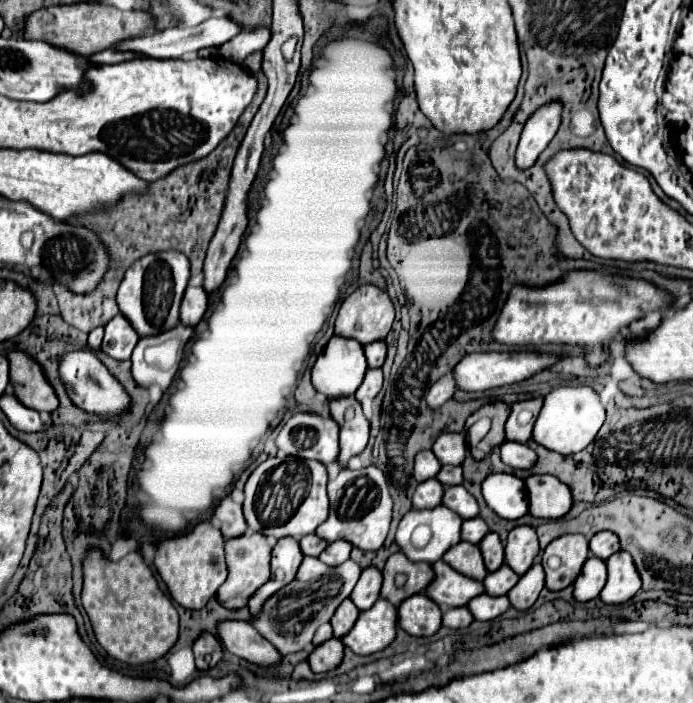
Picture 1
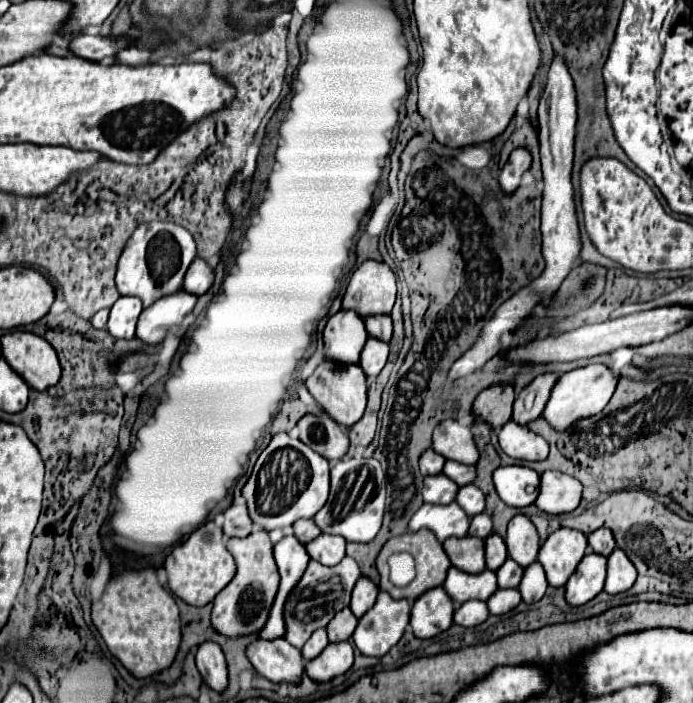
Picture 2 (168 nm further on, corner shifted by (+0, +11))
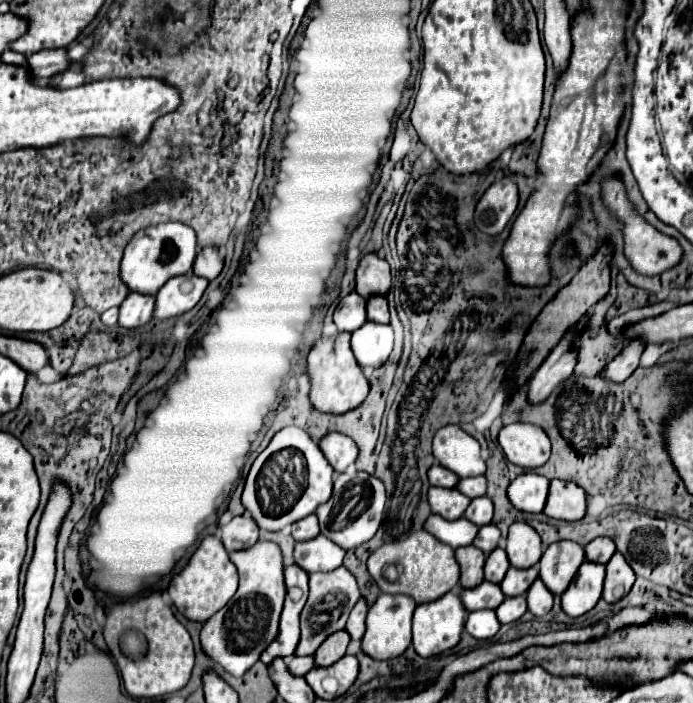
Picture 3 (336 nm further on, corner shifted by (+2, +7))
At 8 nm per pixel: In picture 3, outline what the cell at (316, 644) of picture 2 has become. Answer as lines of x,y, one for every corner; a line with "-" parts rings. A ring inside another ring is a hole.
292,655
292,657
286,657
286,665
288,665
288,671
294,677
304,677
312,669
314,657
298,657
298,655

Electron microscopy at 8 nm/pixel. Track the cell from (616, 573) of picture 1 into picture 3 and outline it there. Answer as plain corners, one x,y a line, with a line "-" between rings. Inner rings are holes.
614,553
612,559
606,563
606,581
604,581
604,601
606,603
616,603
620,601
634,585
634,571
626,563
622,553

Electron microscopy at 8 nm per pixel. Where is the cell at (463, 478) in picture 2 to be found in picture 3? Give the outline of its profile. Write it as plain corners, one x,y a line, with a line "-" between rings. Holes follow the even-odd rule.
478,475
478,477
468,477
468,479
460,479
460,483
456,485
456,489
460,493
464,493
466,497
470,499
476,499
476,497
484,497
486,495
486,477
484,475

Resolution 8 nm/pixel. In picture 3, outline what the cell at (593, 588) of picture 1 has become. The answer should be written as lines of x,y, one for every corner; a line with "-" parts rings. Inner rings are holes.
584,561
580,565
574,581
562,593
562,609
570,617
580,617
598,603
598,599
602,597
604,573
606,573
606,567
600,563

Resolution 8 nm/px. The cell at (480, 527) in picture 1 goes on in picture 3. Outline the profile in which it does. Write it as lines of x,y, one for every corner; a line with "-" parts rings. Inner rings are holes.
484,525
480,527
476,539
472,541
472,545
476,545
478,549
482,549
486,555
492,553
498,547
498,539
500,539
500,531
496,529
496,525

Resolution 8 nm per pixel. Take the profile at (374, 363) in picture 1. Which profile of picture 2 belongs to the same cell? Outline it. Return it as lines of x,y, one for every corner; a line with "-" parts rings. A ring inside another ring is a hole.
390,315
366,317
366,331
368,331
370,337
390,341
390,337
392,337
392,319
390,319

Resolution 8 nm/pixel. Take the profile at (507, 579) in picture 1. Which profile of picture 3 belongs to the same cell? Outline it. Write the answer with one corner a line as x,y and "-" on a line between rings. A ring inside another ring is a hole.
510,567
504,581
500,583
502,587
502,593
506,597
518,597
518,595
524,595
528,591
528,587
534,583
534,579
538,577
538,571
534,567
530,569
516,569
516,567

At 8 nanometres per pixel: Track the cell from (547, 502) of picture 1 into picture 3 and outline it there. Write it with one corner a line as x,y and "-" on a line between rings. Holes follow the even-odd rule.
554,479
544,513
552,519
580,521
586,515
586,491
574,483

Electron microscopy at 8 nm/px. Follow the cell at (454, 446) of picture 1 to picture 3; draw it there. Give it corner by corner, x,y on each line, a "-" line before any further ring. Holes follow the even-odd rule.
446,425
434,435
434,457
458,477
476,477
486,469
480,443
458,425

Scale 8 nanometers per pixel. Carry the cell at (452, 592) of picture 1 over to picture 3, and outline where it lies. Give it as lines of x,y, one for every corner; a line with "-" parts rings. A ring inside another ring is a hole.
484,581
476,589
464,589
460,599
468,611
478,611
478,609
496,609
506,597
500,585

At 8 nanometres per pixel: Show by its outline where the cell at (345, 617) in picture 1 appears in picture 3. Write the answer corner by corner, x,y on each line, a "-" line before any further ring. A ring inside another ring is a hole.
346,631
332,633
332,637
328,637
314,653
314,665
316,667
330,667
332,663
336,663
338,659
342,659
346,655
348,643
350,643
350,635

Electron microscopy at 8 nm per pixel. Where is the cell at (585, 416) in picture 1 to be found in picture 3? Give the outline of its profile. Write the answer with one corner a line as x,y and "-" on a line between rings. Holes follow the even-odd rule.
628,341
628,345
618,353
614,361
610,361
600,375
608,377
610,381
624,381
628,379
634,369
640,365
642,351
646,349
646,341

